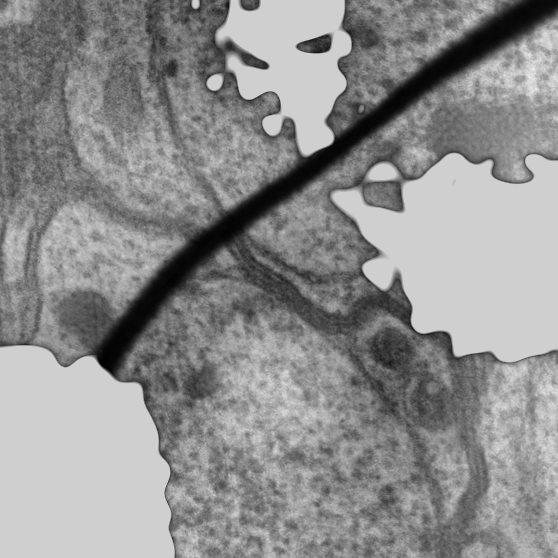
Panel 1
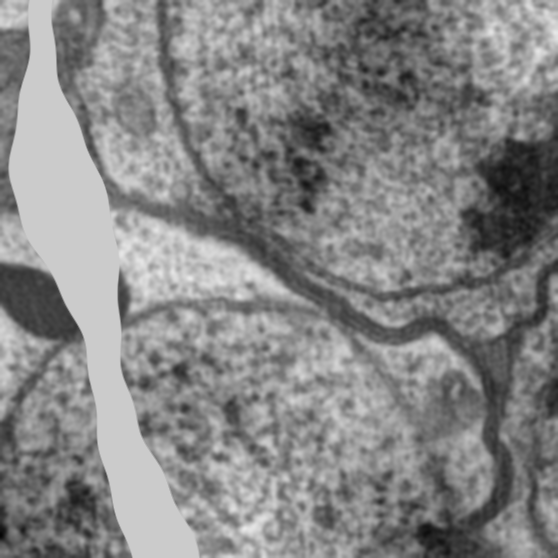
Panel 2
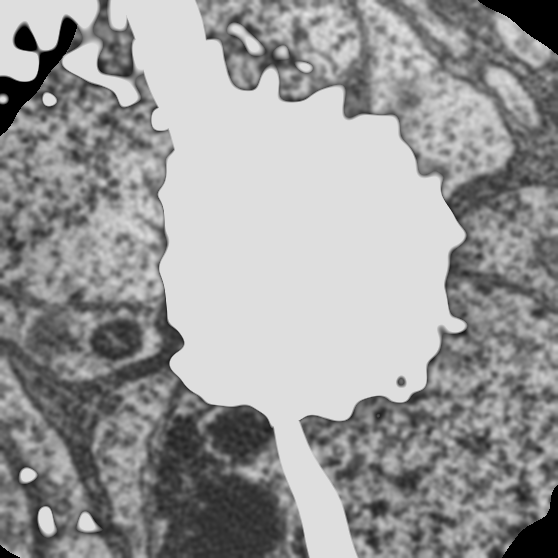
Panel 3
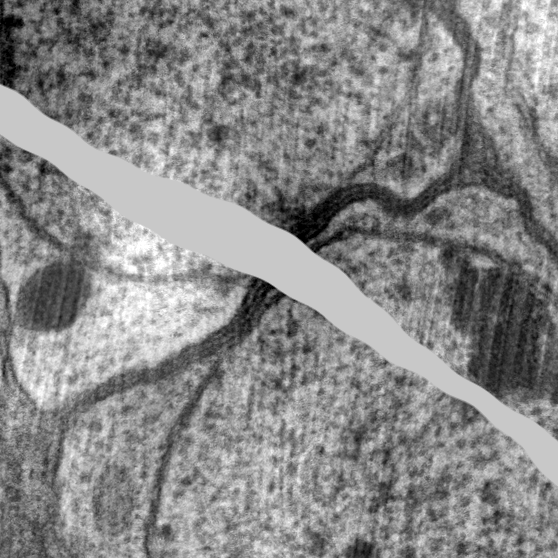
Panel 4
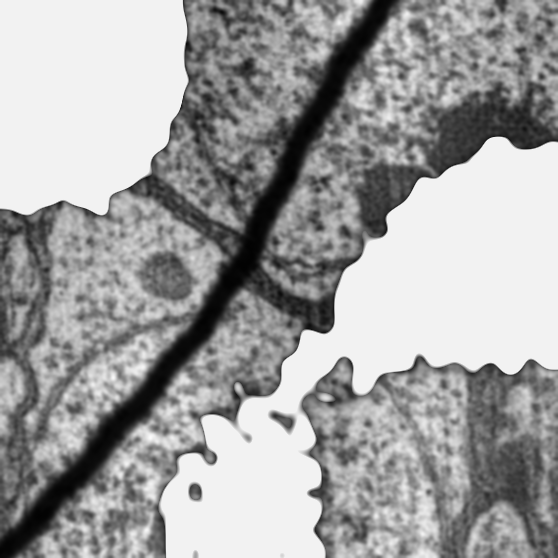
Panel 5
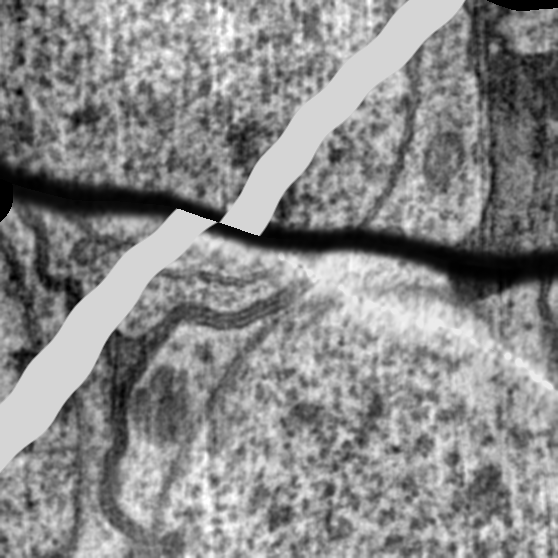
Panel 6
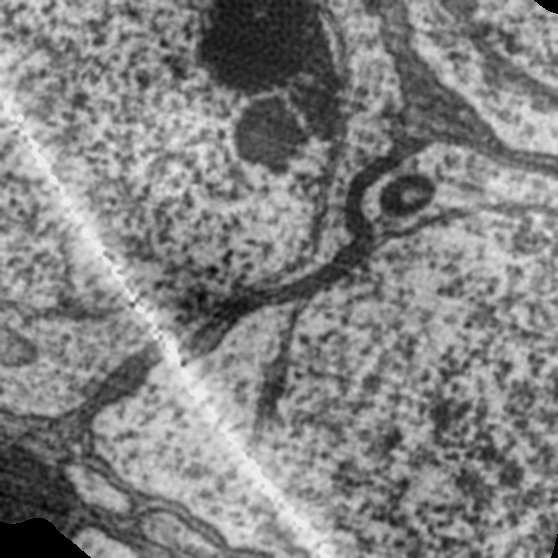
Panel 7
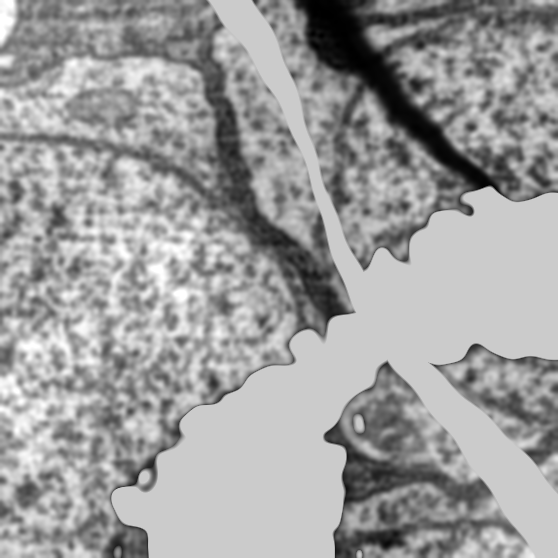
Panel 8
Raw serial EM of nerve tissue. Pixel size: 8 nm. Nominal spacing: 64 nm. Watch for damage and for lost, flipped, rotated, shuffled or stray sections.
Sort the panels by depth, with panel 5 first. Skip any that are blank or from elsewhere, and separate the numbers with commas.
5, 7, 3, 1, 4, 8, 2, 6

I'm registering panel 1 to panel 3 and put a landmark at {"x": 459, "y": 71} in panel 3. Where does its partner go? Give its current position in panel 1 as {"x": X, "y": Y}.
{"x": 34, "y": 286}

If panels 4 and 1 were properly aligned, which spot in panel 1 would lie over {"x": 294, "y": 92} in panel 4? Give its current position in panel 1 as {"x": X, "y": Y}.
{"x": 287, "y": 438}

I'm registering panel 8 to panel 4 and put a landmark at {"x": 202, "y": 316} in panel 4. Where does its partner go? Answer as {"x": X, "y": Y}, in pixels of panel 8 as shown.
{"x": 277, "y": 193}

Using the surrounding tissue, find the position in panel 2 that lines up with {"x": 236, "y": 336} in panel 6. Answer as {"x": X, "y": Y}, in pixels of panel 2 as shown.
{"x": 380, "y": 350}

